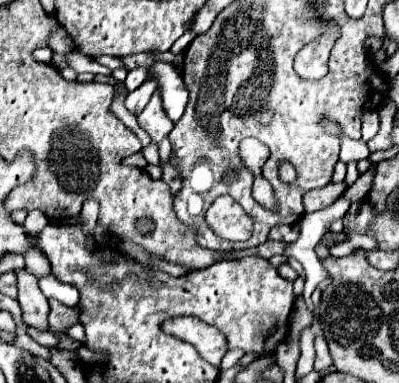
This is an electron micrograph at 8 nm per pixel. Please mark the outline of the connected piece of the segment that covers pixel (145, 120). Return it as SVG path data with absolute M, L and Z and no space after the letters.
M159 91L153 93L151 101L147 103L147 107L143 109L143 113L137 115L137 121L139 125L151 135L151 139L155 143L161 143L161 139L165 135L169 135L169 131L173 129L173 123L169 121L165 109L163 109L163 103L161 103L161 97L159 97Z

